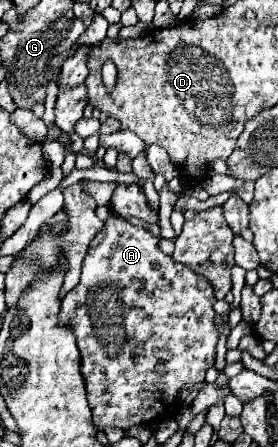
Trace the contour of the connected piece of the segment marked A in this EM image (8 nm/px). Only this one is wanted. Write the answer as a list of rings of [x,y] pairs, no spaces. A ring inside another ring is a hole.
[[[111,214],[103,228],[97,232],[97,236],[93,238],[93,242],[89,244],[89,250],[87,250],[87,256],[83,260],[83,266],[81,266],[81,280],[79,284],[65,294],[63,298],[63,306],[61,306],[61,312],[59,312],[59,320],[61,322],[67,322],[69,320],[69,326],[77,338],[77,346],[79,346],[79,352],[81,352],[81,374],[85,378],[85,388],[87,388],[87,400],[89,400],[89,408],[93,412],[93,424],[95,428],[107,428],[107,426],[115,426],[115,428],[131,428],[135,424],[149,424],[153,420],[159,420],[159,418],[169,418],[177,412],[179,408],[179,392],[183,386],[195,386],[195,384],[205,381],[205,372],[209,366],[215,364],[215,346],[217,346],[217,328],[213,324],[213,316],[215,316],[215,310],[213,310],[213,302],[215,302],[215,296],[213,296],[213,290],[209,288],[209,282],[207,280],[201,280],[195,272],[189,272],[189,268],[185,268],[183,264],[177,264],[171,256],[163,254],[159,250],[159,238],[153,236],[147,228],[143,226],[133,226],[131,222],[127,222],[125,218],[117,216],[117,214]]]

